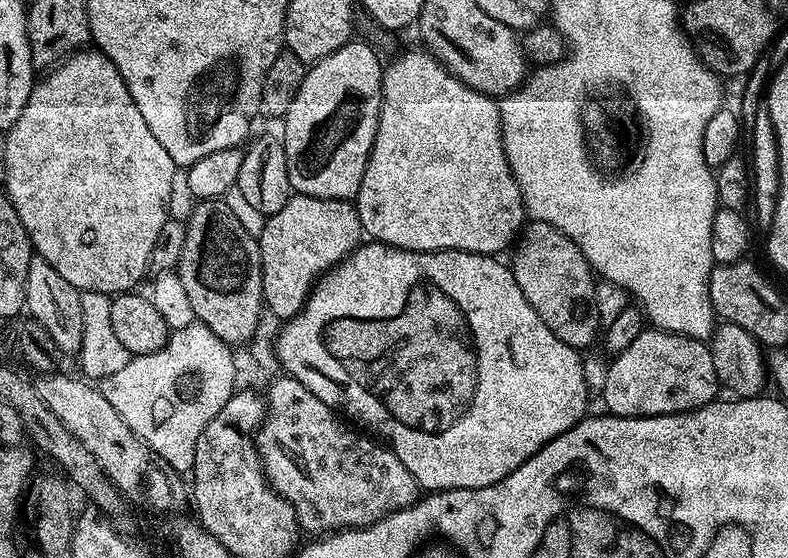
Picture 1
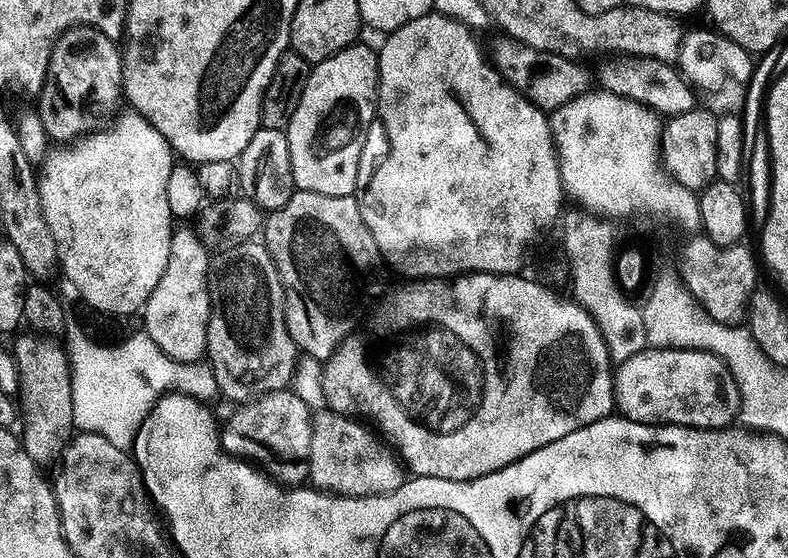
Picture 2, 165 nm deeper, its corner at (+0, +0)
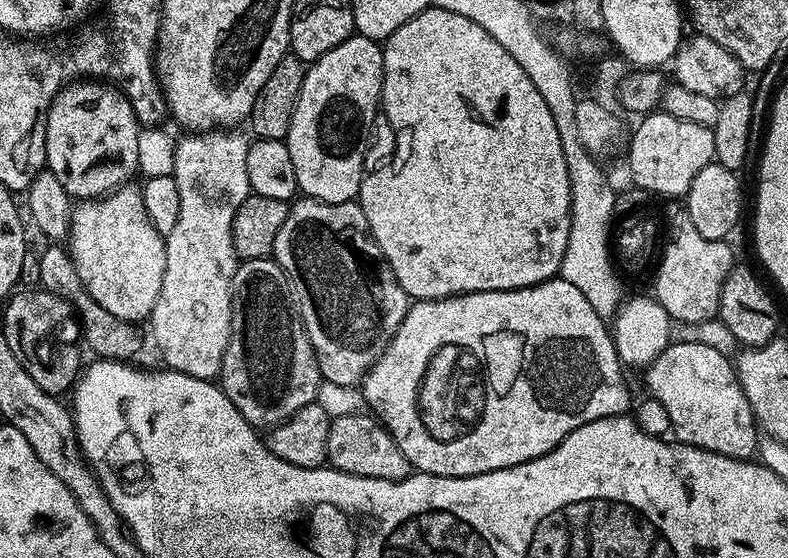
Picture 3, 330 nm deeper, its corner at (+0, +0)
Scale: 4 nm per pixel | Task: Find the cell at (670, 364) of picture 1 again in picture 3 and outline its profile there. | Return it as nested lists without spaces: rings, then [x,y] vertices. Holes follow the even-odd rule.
[[[689,340],[672,342],[647,365],[644,384],[653,396],[651,399],[670,414],[679,443],[733,456],[735,460],[751,460],[758,452],[758,425],[736,377],[733,361],[728,359],[714,346]]]

